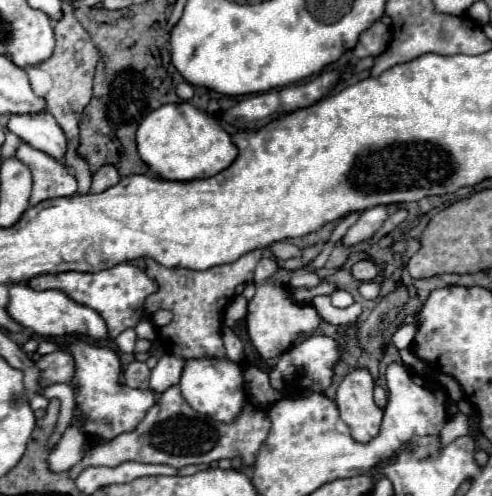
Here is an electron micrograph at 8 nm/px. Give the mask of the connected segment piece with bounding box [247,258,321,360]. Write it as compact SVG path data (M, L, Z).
M263 258L255 270L255 286L257 292L253 296L253 300L249 302L249 314L247 314L247 332L249 338L253 342L253 346L257 348L257 352L267 360L267 358L277 358L281 356L287 348L293 346L293 342L297 340L299 334L313 334L315 328L319 326L319 314L311 304L295 304L293 300L289 300L289 294L285 294L285 288L279 286L271 286L267 284L267 278L277 270L279 266L275 264L275 260Z

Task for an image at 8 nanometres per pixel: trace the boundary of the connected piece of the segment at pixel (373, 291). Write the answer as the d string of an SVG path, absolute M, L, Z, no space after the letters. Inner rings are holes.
M363 282L359 288L359 293L366 299L374 299L378 296L381 290L381 284L376 284L374 282Z

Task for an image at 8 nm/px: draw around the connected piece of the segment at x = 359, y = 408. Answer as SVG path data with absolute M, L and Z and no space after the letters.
M357 368L347 374L337 388L337 408L341 420L351 428L353 440L371 442L383 422L383 410L373 402L373 376L367 368Z

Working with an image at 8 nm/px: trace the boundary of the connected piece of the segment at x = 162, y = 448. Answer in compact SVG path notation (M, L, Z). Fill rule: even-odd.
M171 386L161 394L161 398L155 402L155 406L147 412L147 416L141 420L135 432L121 434L111 442L93 446L81 462L71 466L67 474L71 478L77 478L83 468L89 466L119 466L127 460L143 462L143 464L169 464L175 468L183 468L189 464L207 466L209 462L221 460L221 458L243 458L243 466L251 466L255 462L255 456L267 438L271 428L271 422L267 420L265 412L261 412L255 406L245 406L241 416L233 424L215 422L207 416L197 414L181 396L177 386Z

